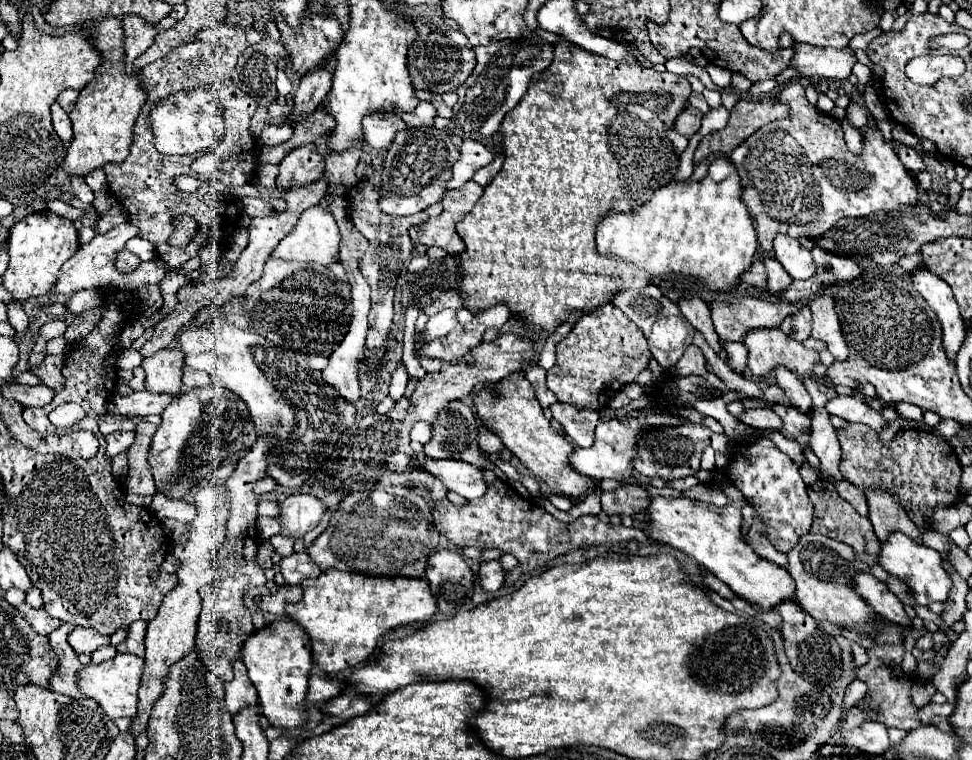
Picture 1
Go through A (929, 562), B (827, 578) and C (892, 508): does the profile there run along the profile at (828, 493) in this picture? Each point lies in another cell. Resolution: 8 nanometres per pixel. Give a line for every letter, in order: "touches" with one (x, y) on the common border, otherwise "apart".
A: touches (878, 551)
B: touches (837, 540)
C: touches (873, 528)

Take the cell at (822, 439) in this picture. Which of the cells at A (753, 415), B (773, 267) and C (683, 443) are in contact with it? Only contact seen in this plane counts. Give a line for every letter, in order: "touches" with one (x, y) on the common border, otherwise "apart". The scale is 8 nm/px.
A: apart
B: apart
C: apart

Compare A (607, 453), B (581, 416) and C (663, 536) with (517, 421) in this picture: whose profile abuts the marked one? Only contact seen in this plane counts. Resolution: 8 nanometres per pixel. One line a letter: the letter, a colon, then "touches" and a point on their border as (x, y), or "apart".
A: touches (576, 470)
B: touches (571, 441)
C: apart

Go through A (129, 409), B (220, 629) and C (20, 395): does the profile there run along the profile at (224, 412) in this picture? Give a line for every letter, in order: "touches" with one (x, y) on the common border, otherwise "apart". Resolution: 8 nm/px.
A: touches (167, 405)
B: touches (247, 451)
C: apart

